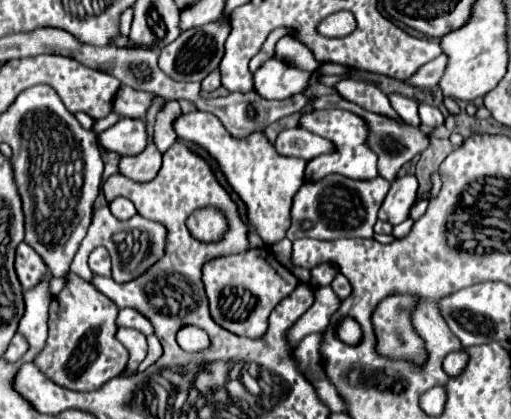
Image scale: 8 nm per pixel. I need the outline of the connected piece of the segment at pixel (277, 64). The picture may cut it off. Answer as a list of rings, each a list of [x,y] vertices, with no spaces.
[[[272,56],[254,72],[254,90],[266,100],[284,100],[306,92],[310,78],[312,72],[304,72]]]

